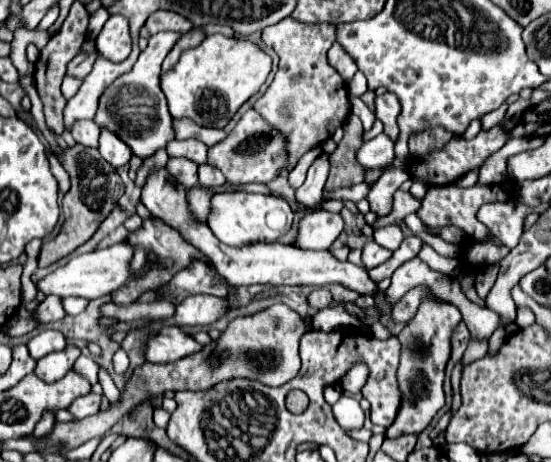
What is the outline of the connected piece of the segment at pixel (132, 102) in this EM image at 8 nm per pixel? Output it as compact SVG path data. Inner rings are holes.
M158 32L150 36L148 48L142 50L138 62L128 74L122 74L116 78L100 96L98 110L94 122L100 128L106 128L114 132L122 142L126 142L138 158L150 158L160 148L164 148L170 140L174 140L174 128L172 128L172 116L168 112L168 104L164 98L164 92L160 90L160 68L166 58L166 54L172 50L180 34L172 32Z

